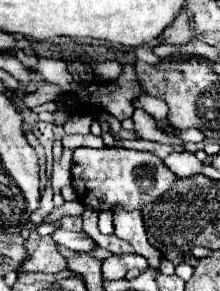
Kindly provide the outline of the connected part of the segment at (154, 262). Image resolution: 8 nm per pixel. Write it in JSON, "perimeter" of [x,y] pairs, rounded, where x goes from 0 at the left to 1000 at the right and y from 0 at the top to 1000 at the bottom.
{"perimeter":[[[527,711],[518,718],[518,808],[600,835],[609,863],[636,869],[645,883],[664,883],[682,918],[718,924],[736,876],[718,863],[700,863],[700,849],[673,835],[636,725],[582,725],[564,711]]]}

